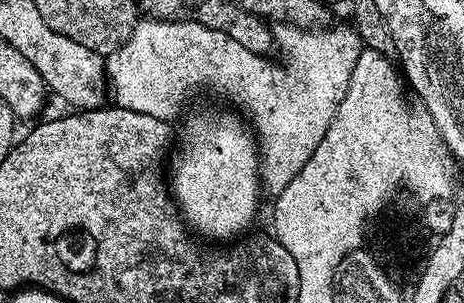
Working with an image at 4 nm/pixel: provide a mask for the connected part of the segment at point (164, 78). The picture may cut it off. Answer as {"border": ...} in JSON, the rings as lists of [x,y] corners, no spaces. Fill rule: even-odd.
{"border":[[[140,18],[127,42],[107,61],[106,76],[111,91],[112,88],[116,91],[115,103],[119,107],[138,110],[138,114],[150,114],[150,118],[159,120],[173,121],[180,107],[187,102],[188,95],[199,88],[213,88],[218,95],[237,104],[258,141],[258,151],[262,157],[260,182],[263,191],[275,198],[279,192],[286,190],[286,186],[290,186],[294,174],[298,174],[298,170],[310,162],[310,154],[314,154],[314,150],[318,150],[318,142],[326,138],[326,130],[350,86],[350,74],[354,74],[354,65],[362,51],[360,36],[352,26],[346,23],[337,28],[328,27],[313,30],[281,23],[275,29],[274,40],[284,59],[283,68],[280,64],[271,64],[268,56],[246,50],[227,32],[219,32],[205,24]]]}

